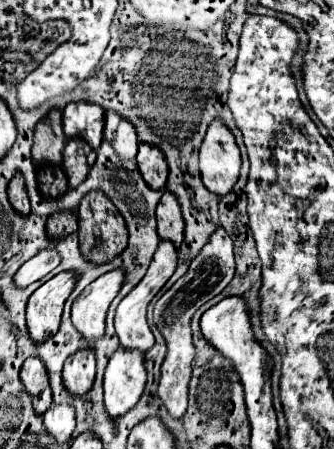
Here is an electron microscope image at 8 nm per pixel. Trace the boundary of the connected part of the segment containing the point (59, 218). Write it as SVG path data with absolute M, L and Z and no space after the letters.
M68 211L68 213L52 213L48 217L48 233L52 237L66 237L70 233L76 231L78 225L78 215L76 211Z

